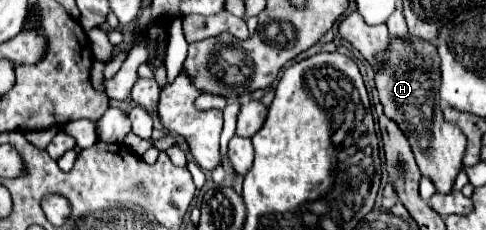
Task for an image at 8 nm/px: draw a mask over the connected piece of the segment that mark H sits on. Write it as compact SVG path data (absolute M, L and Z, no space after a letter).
M390 39L388 61L380 73L376 73L376 89L380 103L384 105L384 115L394 119L410 141L420 173L436 185L440 195L452 193L456 175L462 169L462 157L466 151L466 137L456 127L444 121L440 107L440 65L434 43L422 43L420 39L398 41Z

